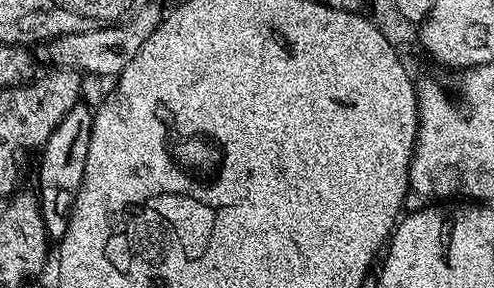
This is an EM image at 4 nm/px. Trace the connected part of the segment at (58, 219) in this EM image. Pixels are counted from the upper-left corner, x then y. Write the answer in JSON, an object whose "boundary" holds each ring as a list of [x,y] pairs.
{"boundary":[[[80,102],[60,118],[60,126],[48,138],[48,142],[42,145],[38,160],[38,188],[36,195],[38,204],[42,207],[42,217],[46,227],[46,235],[51,241],[57,242],[62,239],[63,234],[68,230],[70,211],[80,194],[80,186],[84,182],[84,162],[88,162],[88,142],[92,138],[92,122],[94,121],[95,109],[89,108],[86,102]]]}

